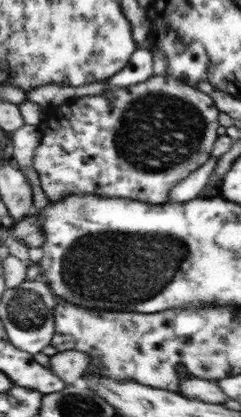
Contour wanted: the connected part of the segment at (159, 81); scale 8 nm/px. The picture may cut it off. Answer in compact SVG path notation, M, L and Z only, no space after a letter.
M153 75L145 82L134 84L129 88L117 89L112 93L103 93L102 95L87 95L65 104L52 104L49 107L48 117L41 125L41 130L44 132L43 142L37 149L35 155L34 167L42 176L42 185L48 197L52 201L58 201L66 196L79 194L94 194L103 195L113 198L128 198L136 201L153 203L154 205L162 205L168 202L170 198L170 190L176 184L179 184L184 178L187 178L193 170L197 170L201 164L207 162L211 151L213 150L215 140L217 140L217 116L219 109L213 104L213 99L195 88L191 88L188 83L181 82L180 79L174 79L171 75Z

